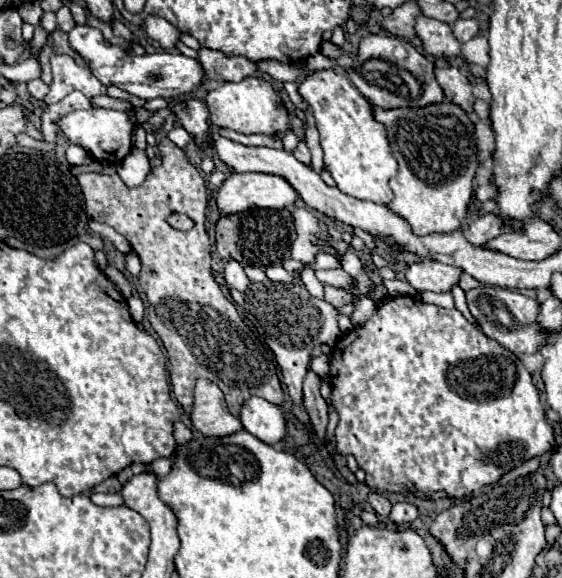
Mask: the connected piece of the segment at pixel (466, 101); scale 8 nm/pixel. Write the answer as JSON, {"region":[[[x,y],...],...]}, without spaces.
{"region":[[[450,66],[450,68],[436,68],[434,70],[438,84],[442,86],[446,100],[462,106],[466,112],[474,112],[474,94],[472,94],[472,84],[462,74],[462,70]]]}

